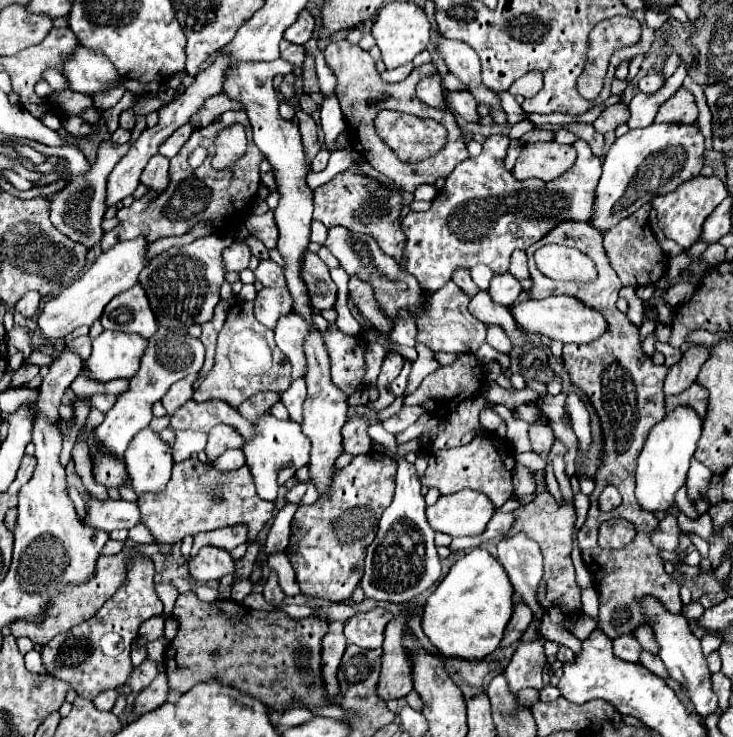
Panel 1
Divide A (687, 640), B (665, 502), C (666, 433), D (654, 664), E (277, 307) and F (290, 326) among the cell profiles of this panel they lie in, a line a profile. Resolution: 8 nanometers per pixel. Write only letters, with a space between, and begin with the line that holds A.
A
B C
D
E
F

